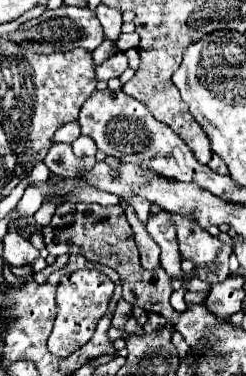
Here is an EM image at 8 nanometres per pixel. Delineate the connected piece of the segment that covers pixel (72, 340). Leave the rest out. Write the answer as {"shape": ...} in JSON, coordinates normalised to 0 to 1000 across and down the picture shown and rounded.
{"shape":[[[317,715],[301,726],[260,731],[228,774],[236,843],[195,896],[195,934],[228,949],[276,949],[309,928],[325,928],[341,912],[358,912],[382,891],[390,859],[439,822],[455,779],[463,779],[463,753],[398,715]]]}

